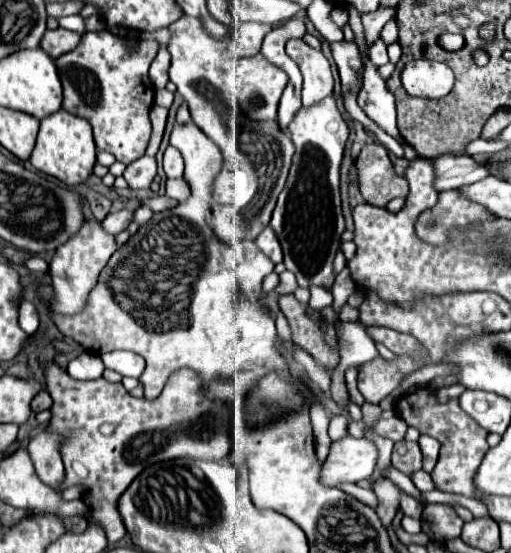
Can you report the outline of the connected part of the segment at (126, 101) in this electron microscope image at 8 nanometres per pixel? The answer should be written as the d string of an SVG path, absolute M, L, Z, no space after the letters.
M102 29L84 33L76 49L54 59L64 87L62 107L86 119L92 125L96 149L112 153L124 165L142 157L150 139L148 111L154 103L154 85L148 77L148 67L158 47L154 39L126 41Z

